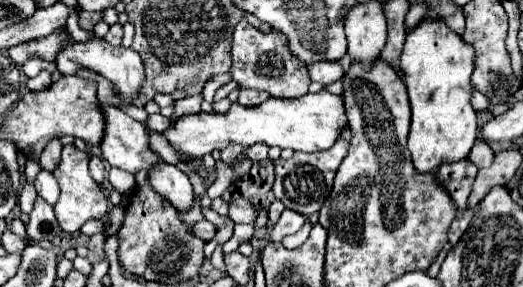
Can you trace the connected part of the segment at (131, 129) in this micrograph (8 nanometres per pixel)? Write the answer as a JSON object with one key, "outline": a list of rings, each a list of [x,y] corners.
{"outline":[[[99,102],[99,110],[107,120],[105,136],[101,140],[103,160],[109,166],[117,166],[131,174],[151,168],[159,156],[149,148],[143,124],[107,102]]]}

